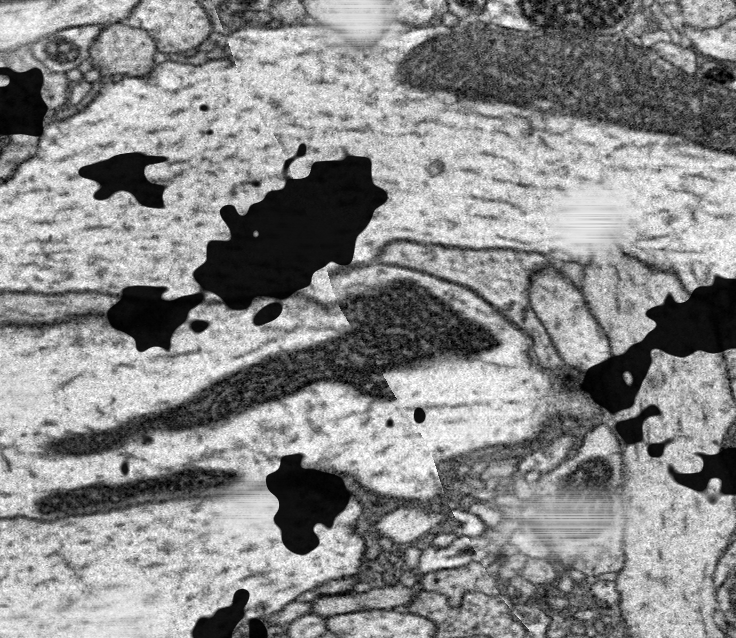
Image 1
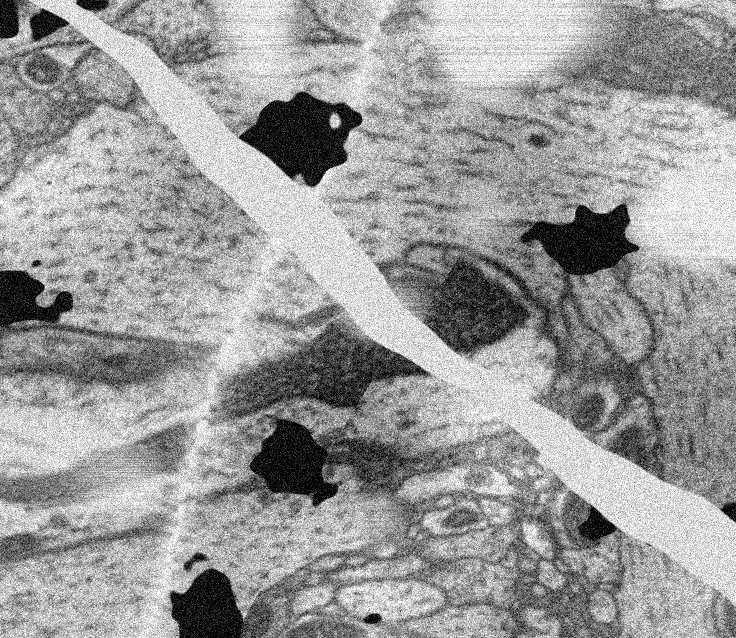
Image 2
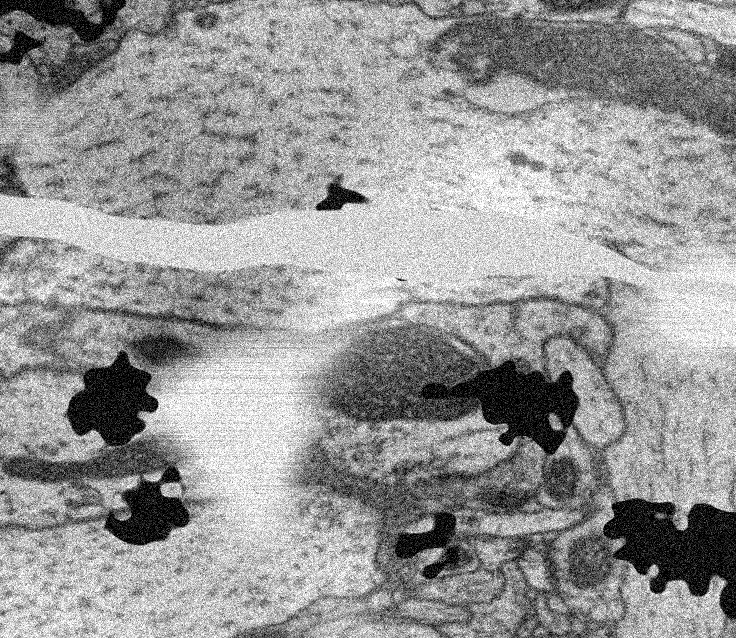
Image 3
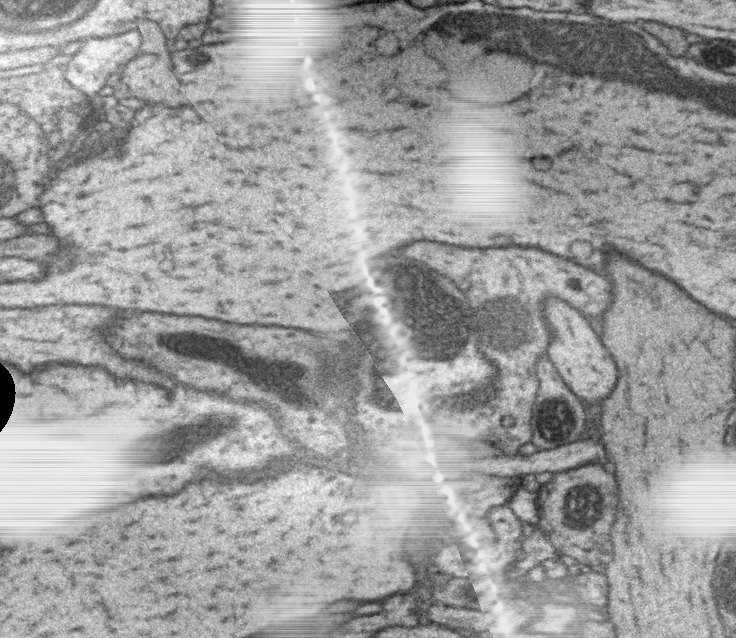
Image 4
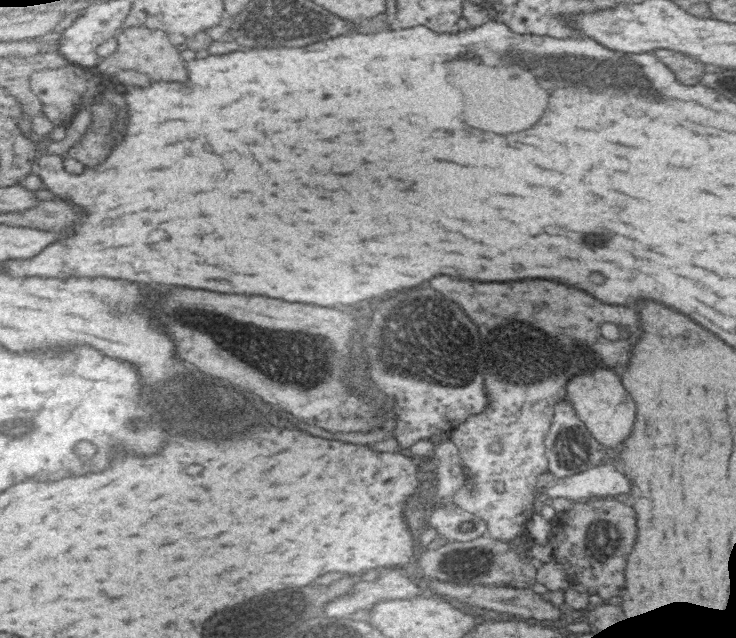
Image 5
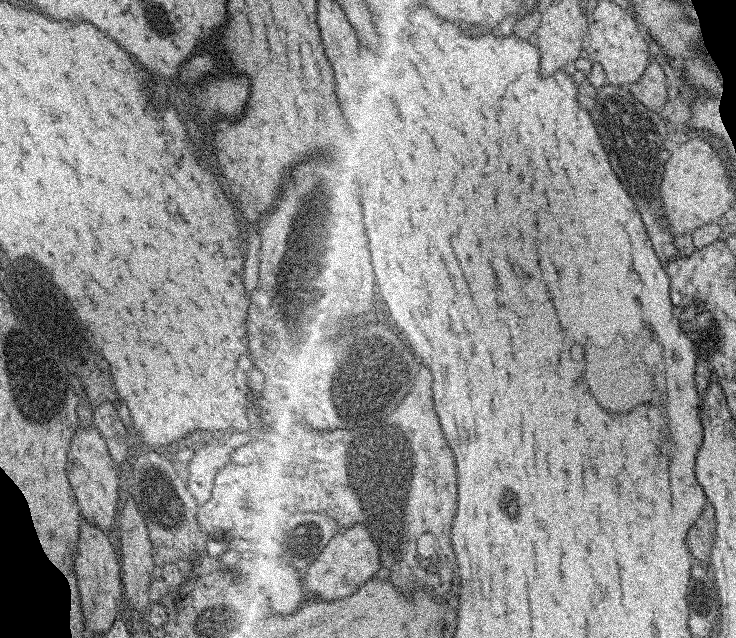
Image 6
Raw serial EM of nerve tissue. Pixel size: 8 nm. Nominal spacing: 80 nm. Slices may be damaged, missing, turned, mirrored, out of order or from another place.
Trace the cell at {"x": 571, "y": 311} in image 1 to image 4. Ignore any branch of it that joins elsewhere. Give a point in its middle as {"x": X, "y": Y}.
{"x": 587, "y": 367}

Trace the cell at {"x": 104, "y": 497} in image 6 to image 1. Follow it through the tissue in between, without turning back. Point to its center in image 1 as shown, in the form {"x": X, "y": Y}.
{"x": 374, "y": 629}

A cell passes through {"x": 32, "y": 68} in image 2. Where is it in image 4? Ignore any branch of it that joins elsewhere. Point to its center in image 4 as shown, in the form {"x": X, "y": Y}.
{"x": 93, "y": 65}

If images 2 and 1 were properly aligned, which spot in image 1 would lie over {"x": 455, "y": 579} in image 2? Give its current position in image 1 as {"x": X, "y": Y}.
{"x": 455, "y": 611}

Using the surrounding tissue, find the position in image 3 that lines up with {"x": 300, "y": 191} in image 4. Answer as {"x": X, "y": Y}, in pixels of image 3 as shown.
{"x": 310, "y": 165}

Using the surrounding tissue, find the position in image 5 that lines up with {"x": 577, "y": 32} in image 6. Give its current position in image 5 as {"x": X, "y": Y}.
{"x": 162, "y": 43}

